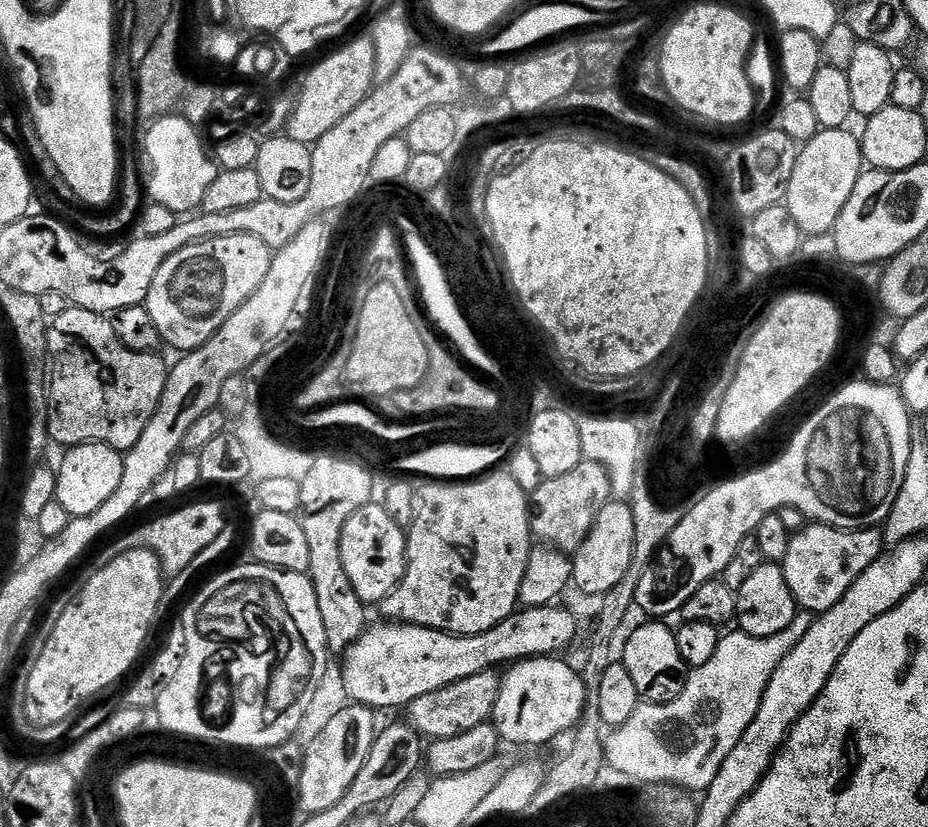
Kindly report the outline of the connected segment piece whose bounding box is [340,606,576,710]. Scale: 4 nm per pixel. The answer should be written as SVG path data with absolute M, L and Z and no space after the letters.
M561 606L546 608L525 608L513 612L510 618L498 622L490 630L477 636L452 636L448 632L439 632L423 628L417 624L398 624L380 622L377 628L365 627L364 633L343 653L344 669L340 676L344 679L344 688L348 691L348 700L364 705L365 708L400 708L412 704L414 698L430 694L430 690L442 690L442 686L470 678L470 674L482 674L499 669L499 664L511 666L521 660L533 660L536 656L556 656L563 648L572 644L576 636L576 616Z

